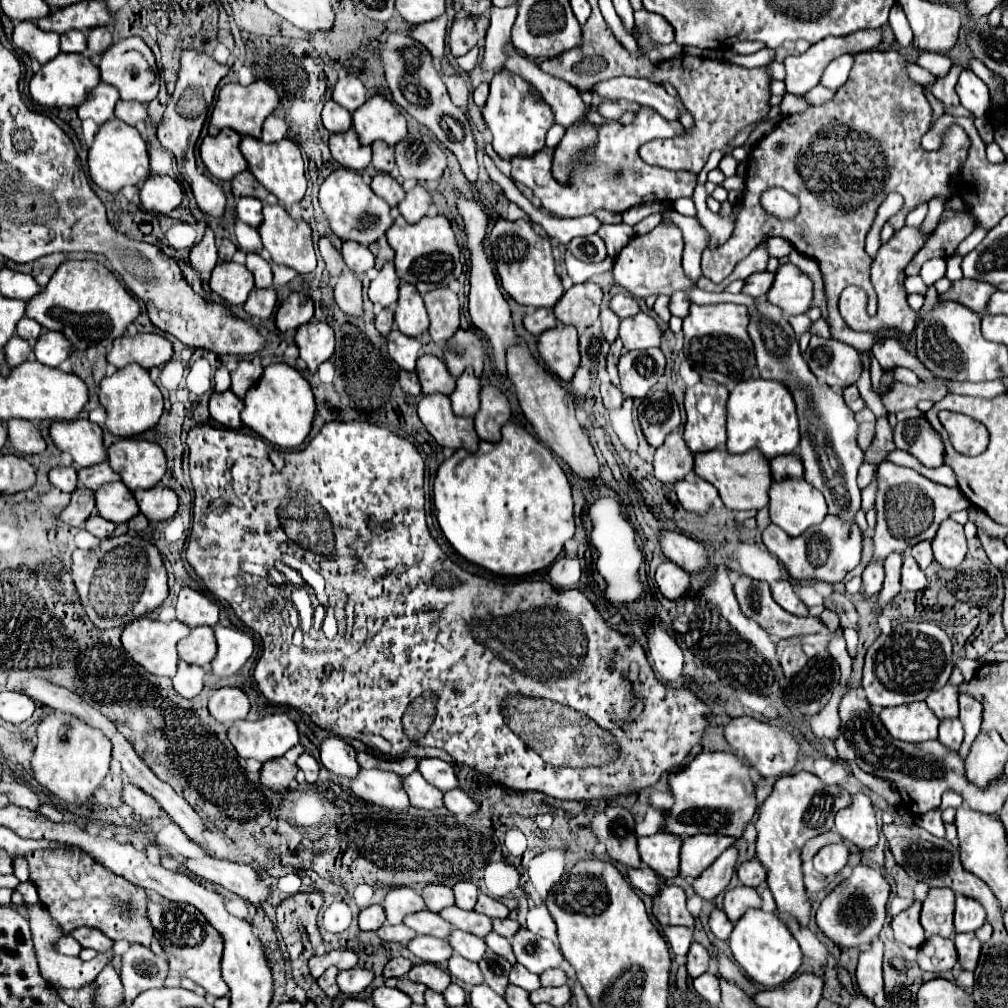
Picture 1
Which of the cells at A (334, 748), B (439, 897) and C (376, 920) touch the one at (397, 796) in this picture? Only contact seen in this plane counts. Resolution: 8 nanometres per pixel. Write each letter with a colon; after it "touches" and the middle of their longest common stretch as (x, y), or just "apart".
A: touches (356, 775)
B: apart
C: apart

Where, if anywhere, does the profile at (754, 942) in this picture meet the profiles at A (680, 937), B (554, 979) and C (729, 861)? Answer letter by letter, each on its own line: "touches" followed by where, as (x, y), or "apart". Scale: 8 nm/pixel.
A: apart
B: apart
C: apart

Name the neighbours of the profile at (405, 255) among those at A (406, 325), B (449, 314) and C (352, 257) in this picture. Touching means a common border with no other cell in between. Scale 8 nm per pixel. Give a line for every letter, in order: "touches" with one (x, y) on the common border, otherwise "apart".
A: touches (413, 286)
B: touches (434, 289)
C: apart

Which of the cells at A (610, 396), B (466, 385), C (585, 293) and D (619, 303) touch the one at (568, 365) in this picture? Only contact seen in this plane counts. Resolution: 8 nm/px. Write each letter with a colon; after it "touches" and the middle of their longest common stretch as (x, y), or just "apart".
A: apart
B: apart
C: touches (573, 326)
D: apart

